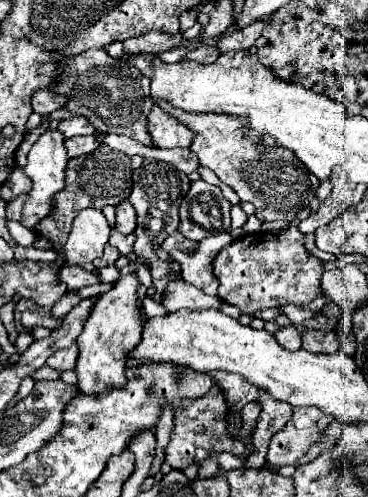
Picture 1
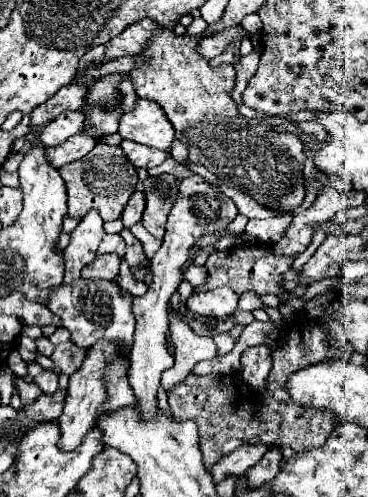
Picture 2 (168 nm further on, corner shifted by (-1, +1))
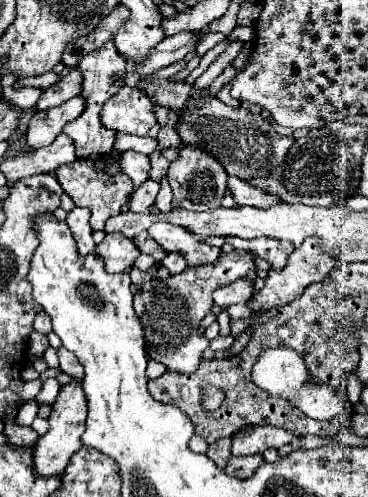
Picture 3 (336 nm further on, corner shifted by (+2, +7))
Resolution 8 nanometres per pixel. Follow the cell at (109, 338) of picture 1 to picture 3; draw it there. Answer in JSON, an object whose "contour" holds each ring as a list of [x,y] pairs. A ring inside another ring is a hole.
{"contour":[[[72,381],[70,385],[62,387],[54,405],[52,405],[52,415],[48,417],[50,429],[46,435],[40,435],[38,441],[34,443],[32,451],[32,461],[34,461],[34,473],[38,477],[52,477],[52,475],[62,475],[70,457],[82,447],[80,437],[86,429],[86,397],[80,381]]]}

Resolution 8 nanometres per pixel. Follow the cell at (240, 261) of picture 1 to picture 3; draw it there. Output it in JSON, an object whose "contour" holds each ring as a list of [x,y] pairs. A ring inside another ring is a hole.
{"contour":[[[244,251],[222,253],[214,265],[204,265],[198,269],[184,269],[180,275],[168,275],[168,279],[154,277],[146,281],[140,289],[144,301],[144,313],[140,315],[140,323],[144,329],[144,341],[148,349],[148,359],[164,363],[168,371],[178,373],[194,373],[200,365],[202,351],[210,345],[210,341],[198,333],[202,319],[210,313],[214,301],[212,293],[226,283],[232,283],[238,277],[246,277],[250,269],[256,269],[254,257]],[[176,289],[178,289],[178,311],[176,311]]]}

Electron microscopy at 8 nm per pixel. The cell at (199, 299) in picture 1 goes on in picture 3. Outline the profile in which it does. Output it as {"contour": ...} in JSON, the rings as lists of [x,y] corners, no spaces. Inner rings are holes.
{"contour":[[[236,279],[230,285],[224,285],[214,291],[214,303],[220,307],[228,307],[234,303],[246,303],[254,293],[254,283],[250,279]]]}

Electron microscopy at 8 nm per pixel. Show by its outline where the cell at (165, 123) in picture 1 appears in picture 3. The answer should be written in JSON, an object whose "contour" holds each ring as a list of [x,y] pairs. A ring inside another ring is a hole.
{"contour":[[[124,85],[112,101],[104,103],[100,121],[116,133],[148,135],[148,131],[156,125],[154,105],[144,91]]]}

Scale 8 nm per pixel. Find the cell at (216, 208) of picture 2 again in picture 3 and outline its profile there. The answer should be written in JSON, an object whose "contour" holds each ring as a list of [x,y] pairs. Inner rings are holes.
{"contour":[[[184,145],[184,147],[180,147],[178,157],[170,163],[166,179],[174,193],[172,207],[202,211],[202,209],[220,207],[220,201],[226,191],[228,173],[224,173],[224,165],[220,165],[220,161],[216,161],[216,157],[212,157],[210,153],[204,153],[204,149],[200,149],[200,145],[192,145],[192,147]]]}

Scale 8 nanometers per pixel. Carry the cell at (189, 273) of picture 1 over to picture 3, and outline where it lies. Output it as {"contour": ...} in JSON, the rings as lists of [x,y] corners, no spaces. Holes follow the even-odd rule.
{"contour":[[[166,253],[166,257],[162,259],[162,265],[170,271],[170,273],[182,273],[188,263],[184,261],[184,257],[180,253]]]}

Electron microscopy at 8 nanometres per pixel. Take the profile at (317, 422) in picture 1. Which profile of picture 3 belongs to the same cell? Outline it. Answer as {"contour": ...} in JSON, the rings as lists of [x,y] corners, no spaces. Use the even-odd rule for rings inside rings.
{"contour":[[[250,455],[250,457],[230,457],[228,465],[226,465],[226,473],[230,477],[238,477],[238,479],[248,479],[254,475],[254,471],[258,469],[258,465],[262,463],[262,455]]]}

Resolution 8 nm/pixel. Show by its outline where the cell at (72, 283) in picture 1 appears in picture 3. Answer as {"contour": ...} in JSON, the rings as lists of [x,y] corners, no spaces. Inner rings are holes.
{"contour":[[[108,233],[104,241],[96,247],[96,251],[104,257],[104,265],[108,273],[120,273],[134,265],[140,251],[136,251],[136,245],[132,239],[124,237],[122,233]]]}

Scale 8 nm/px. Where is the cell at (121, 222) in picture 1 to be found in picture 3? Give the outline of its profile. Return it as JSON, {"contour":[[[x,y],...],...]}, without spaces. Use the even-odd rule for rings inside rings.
{"contour":[[[148,179],[142,187],[138,187],[134,193],[132,193],[132,201],[130,201],[130,209],[136,211],[136,213],[144,213],[148,211],[152,205],[154,205],[154,199],[160,191],[160,183],[154,181],[154,179]]]}

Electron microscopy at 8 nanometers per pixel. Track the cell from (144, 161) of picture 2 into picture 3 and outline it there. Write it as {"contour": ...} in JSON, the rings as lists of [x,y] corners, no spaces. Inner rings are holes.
{"contour":[[[126,151],[122,155],[122,173],[128,175],[134,189],[140,187],[148,179],[148,171],[150,171],[148,155],[142,155],[136,151]]]}

